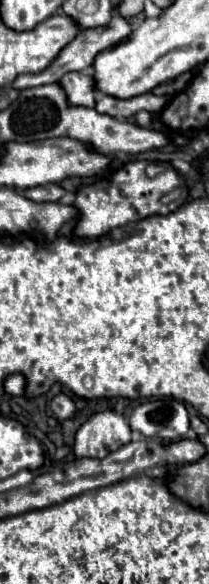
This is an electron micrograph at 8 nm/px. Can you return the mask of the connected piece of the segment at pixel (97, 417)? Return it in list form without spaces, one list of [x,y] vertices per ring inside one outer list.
[[[117,412],[93,414],[75,434],[73,454],[77,458],[105,458],[109,452],[131,442],[127,418]]]

